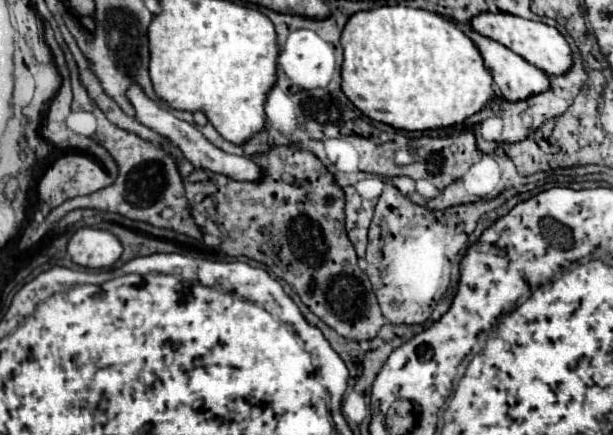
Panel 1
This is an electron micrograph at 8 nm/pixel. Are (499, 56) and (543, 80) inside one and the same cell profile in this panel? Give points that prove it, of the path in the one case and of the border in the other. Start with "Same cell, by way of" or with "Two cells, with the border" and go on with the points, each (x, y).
Same cell, by way of (511, 70)

